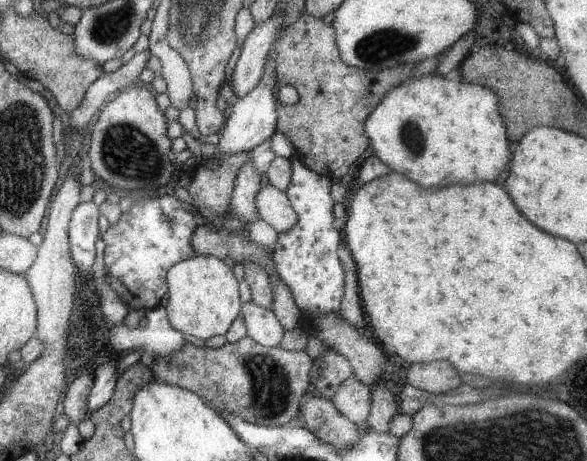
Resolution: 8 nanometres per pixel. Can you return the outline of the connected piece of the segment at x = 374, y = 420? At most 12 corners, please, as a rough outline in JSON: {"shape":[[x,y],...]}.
{"shape":[[378,380],[369,388],[364,427],[388,434],[397,414],[392,392]]}

